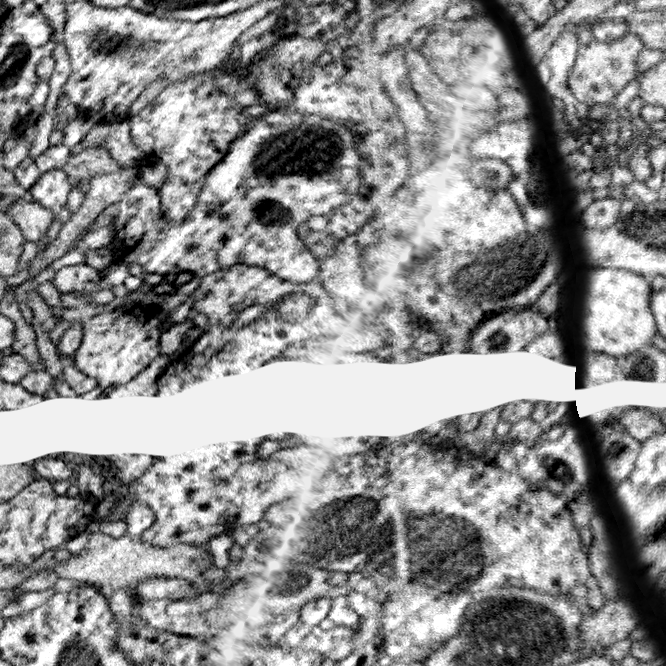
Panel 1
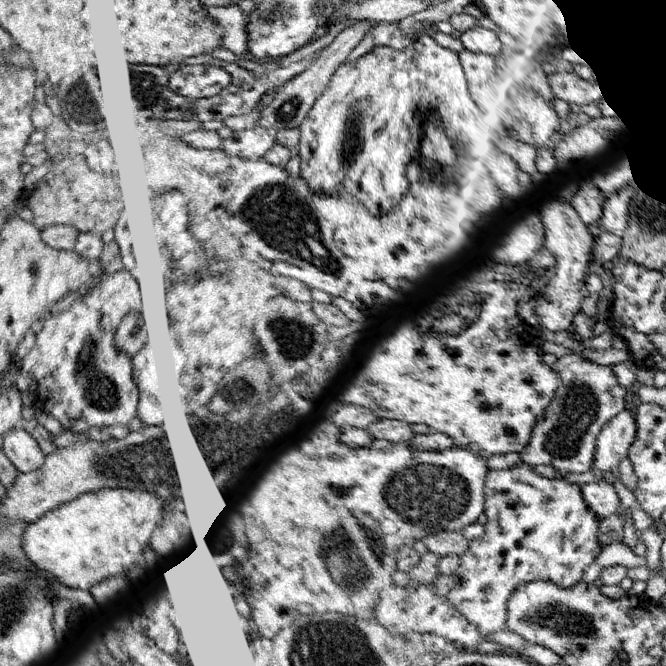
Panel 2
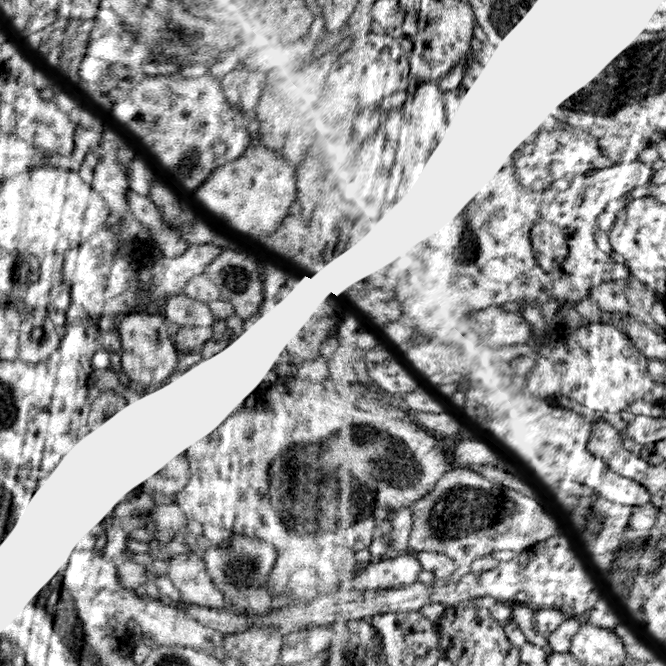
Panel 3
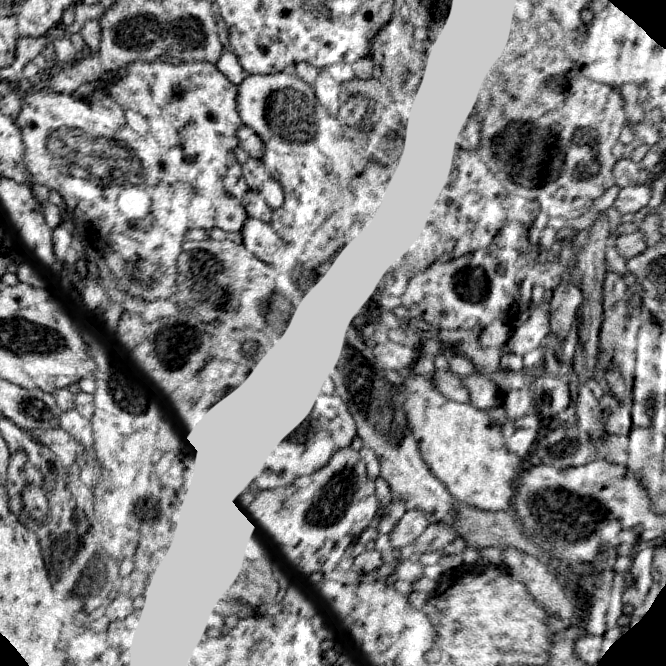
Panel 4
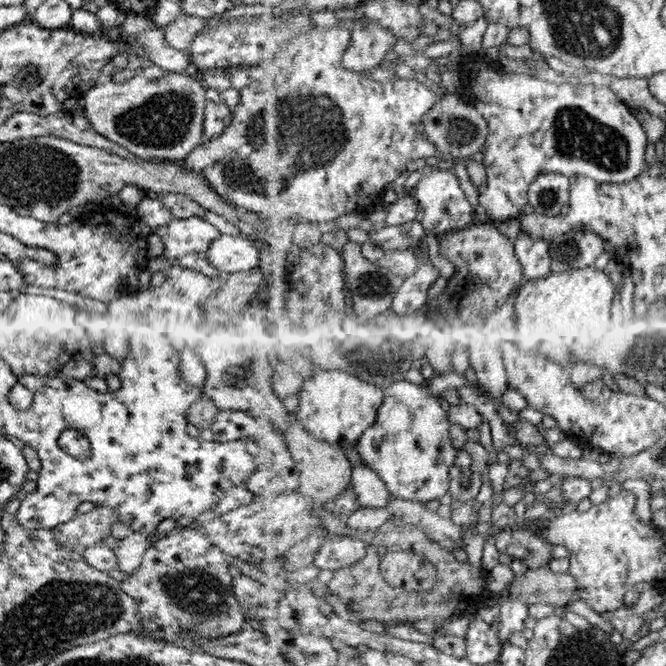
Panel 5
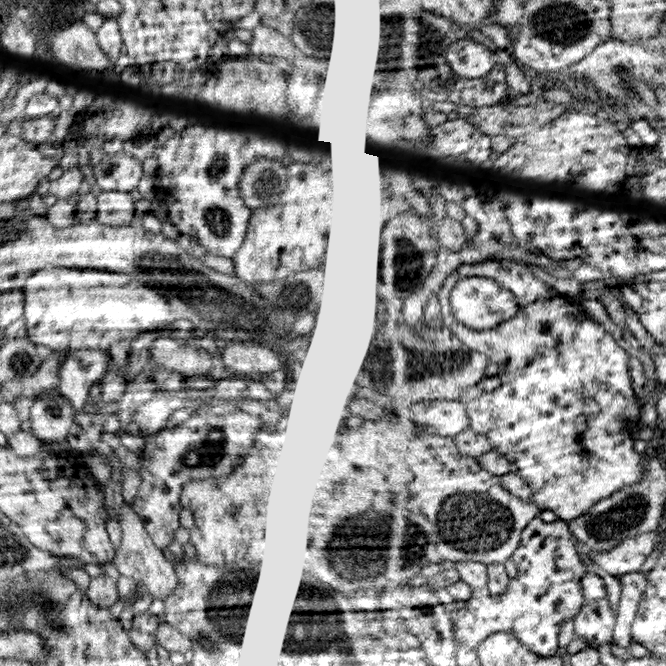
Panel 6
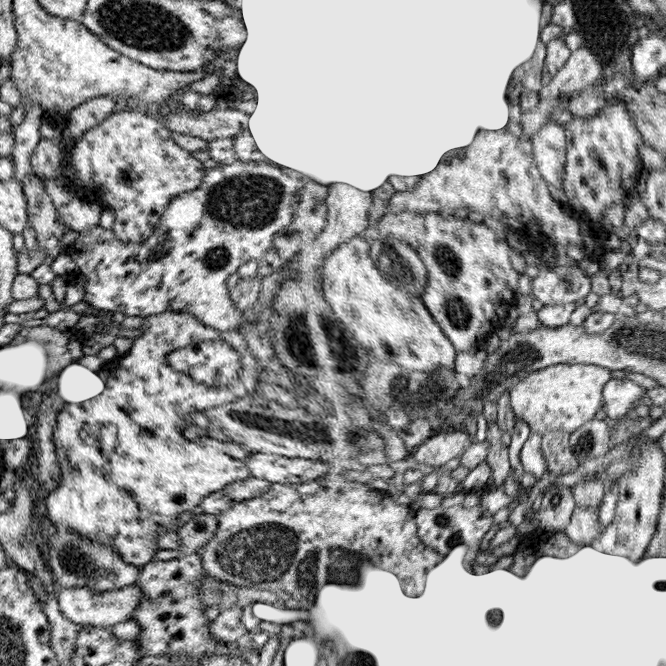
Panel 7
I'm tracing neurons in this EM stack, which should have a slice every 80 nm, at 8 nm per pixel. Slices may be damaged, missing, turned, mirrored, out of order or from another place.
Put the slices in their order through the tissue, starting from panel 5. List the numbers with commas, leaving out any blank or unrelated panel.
5, 3, 1, 7, 6, 2, 4

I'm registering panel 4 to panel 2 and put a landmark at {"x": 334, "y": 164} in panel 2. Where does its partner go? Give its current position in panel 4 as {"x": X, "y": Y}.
{"x": 58, "y": 349}

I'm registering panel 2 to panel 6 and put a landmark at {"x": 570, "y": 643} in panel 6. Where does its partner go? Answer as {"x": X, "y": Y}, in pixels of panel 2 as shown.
{"x": 595, "y": 564}

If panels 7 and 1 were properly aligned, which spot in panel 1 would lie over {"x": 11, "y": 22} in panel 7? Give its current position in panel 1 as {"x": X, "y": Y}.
{"x": 64, "y": 29}

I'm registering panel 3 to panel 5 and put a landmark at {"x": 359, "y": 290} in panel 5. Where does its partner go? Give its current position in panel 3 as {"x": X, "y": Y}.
{"x": 249, "y": 276}

